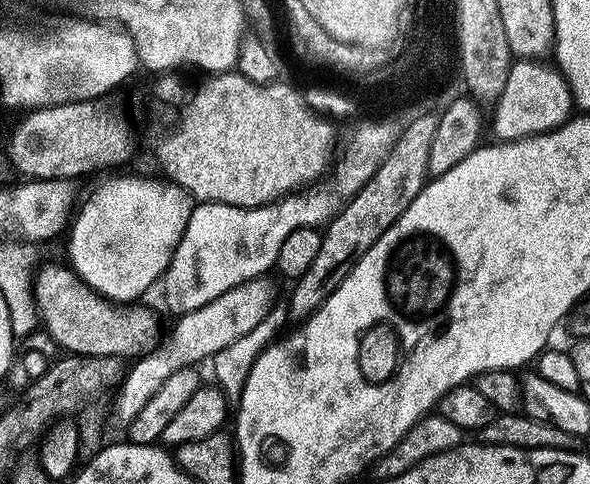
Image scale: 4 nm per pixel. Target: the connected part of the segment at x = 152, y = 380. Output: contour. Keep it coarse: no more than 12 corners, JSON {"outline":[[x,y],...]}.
{"outline":[[270,278],[249,280],[133,361],[118,392],[126,426],[178,370],[232,345],[276,303]]}

